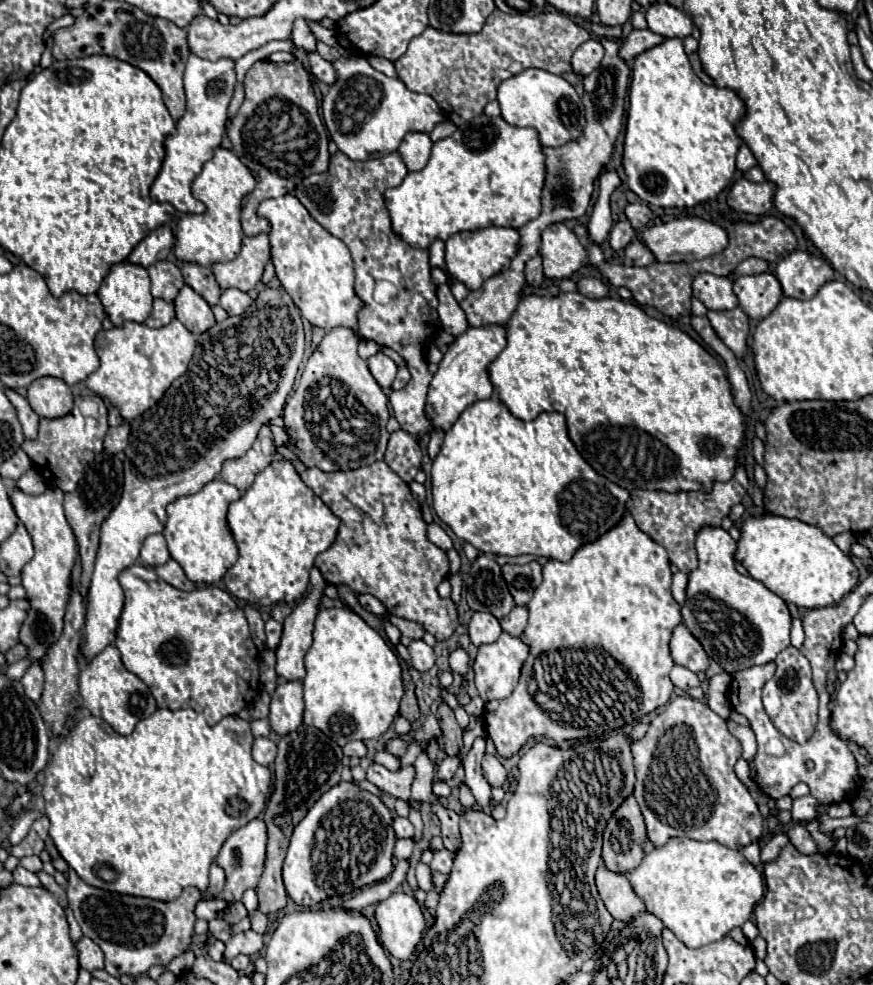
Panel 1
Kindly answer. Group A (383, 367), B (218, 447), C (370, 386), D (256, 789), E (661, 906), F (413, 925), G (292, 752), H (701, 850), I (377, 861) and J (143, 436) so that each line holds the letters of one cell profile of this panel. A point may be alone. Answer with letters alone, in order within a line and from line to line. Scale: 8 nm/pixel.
A
B J
C
D
E H
F
G
I

